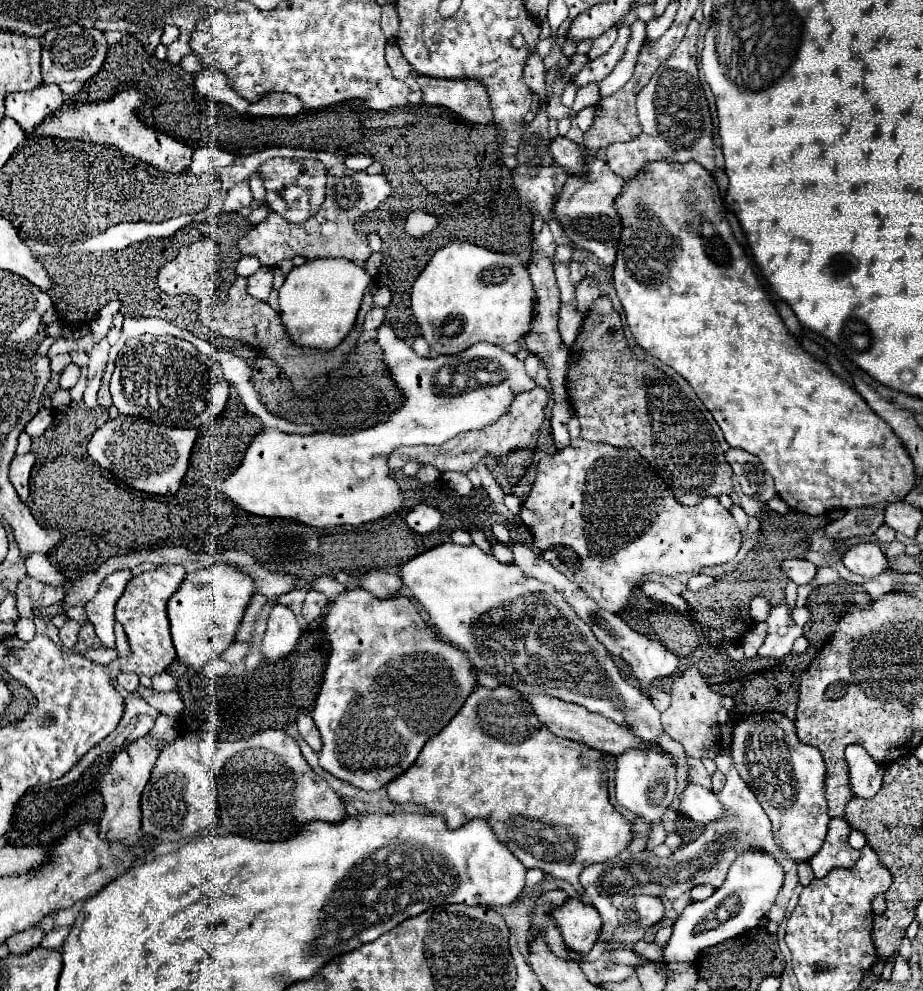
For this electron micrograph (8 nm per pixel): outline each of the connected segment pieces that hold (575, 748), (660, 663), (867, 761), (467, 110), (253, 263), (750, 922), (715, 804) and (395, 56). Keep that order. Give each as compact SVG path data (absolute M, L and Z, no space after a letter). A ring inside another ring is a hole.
M478 686L472 692L472 696L466 700L464 708L460 708L460 712L450 720L448 728L444 728L444 732L440 732L440 736L434 736L432 740L428 740L428 744L422 748L416 764L412 768L408 768L408 772L404 772L404 776L398 776L392 784L388 784L386 790L388 790L388 796L398 804L404 804L404 802L424 804L428 808L428 812L444 814L446 824L452 830L460 828L468 820L488 818L496 836L510 848L510 852L516 858L520 858L520 862L526 868L538 868L554 878L562 878L562 880L568 880L572 886L578 886L580 872L590 864L612 860L622 850L626 850L634 838L634 830L632 830L632 824L608 800L608 784L606 784L606 776L604 776L604 754L596 752L592 748L584 748L584 744L572 744L570 740L560 740L558 736L552 736L552 732L544 732L544 728L540 728L540 722L536 720L536 716L532 716L530 708L524 708L524 706L528 706L528 702L524 702L522 694L518 694L512 688L500 686L496 690L488 690L484 686Z
M574 594L574 598L578 600L578 602L574 602L574 606L576 606L580 618L584 618L592 626L592 632L608 648L608 652L612 656L620 656L632 668L632 676L640 682L640 690L652 700L656 710L664 712L670 706L670 696L666 692L662 692L658 686L654 686L652 682L658 680L660 676L670 676L678 668L678 656L672 654L668 648L664 648L660 640L652 640L652 638L646 638L646 636L634 632L620 618L620 614L614 614L614 612L598 608L598 604L592 598L588 598L588 596L584 598L584 596L576 596L576 594Z
M858 744L846 748L846 762L848 762L848 780L854 796L872 798L880 790L884 768L876 768L868 752L864 752L864 748L860 748Z
M418 74L422 102L458 112L468 122L494 124L484 84L476 80L440 80Z
M242 256L240 260L238 260L238 264L236 264L236 276L240 276L240 278L250 278L258 268L260 268L262 264L260 264L260 260L256 260L256 256Z
M748 848L740 852L724 878L724 884L712 894L712 898L704 902L692 902L674 922L674 932L666 946L666 962L694 962L704 948L716 946L728 938L756 928L772 908L782 884L784 868L772 854L760 848Z
M690 784L684 790L678 812L700 824L718 822L724 818L724 806L718 802L716 794L712 790L706 790L706 788L694 786L694 784Z
M390 42L386 46L386 62L388 62L394 78L398 78L398 80L404 80L412 72L412 66L408 64L408 60L402 56L400 48L394 42Z

